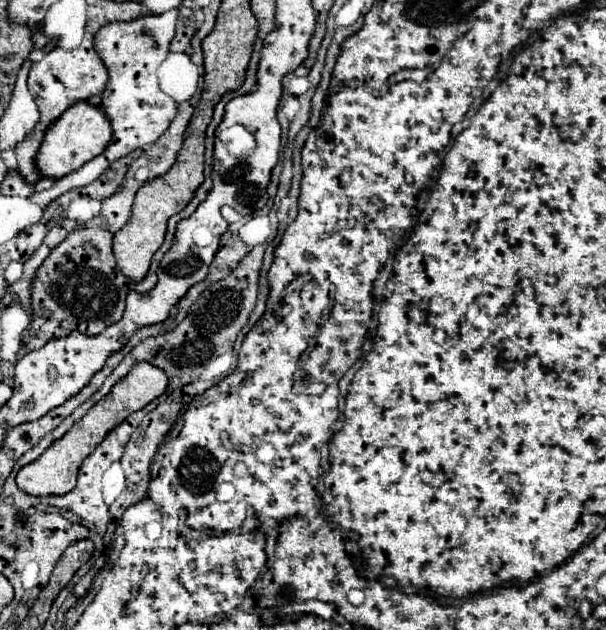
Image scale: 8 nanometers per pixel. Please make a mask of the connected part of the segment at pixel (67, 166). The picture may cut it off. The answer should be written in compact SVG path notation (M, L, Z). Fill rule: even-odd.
M78 101L56 123L52 123L48 127L42 147L38 151L38 159L36 159L38 169L40 169L42 177L60 179L60 177L80 169L90 159L98 157L108 147L110 139L112 139L112 125L110 125L106 113L88 101Z

